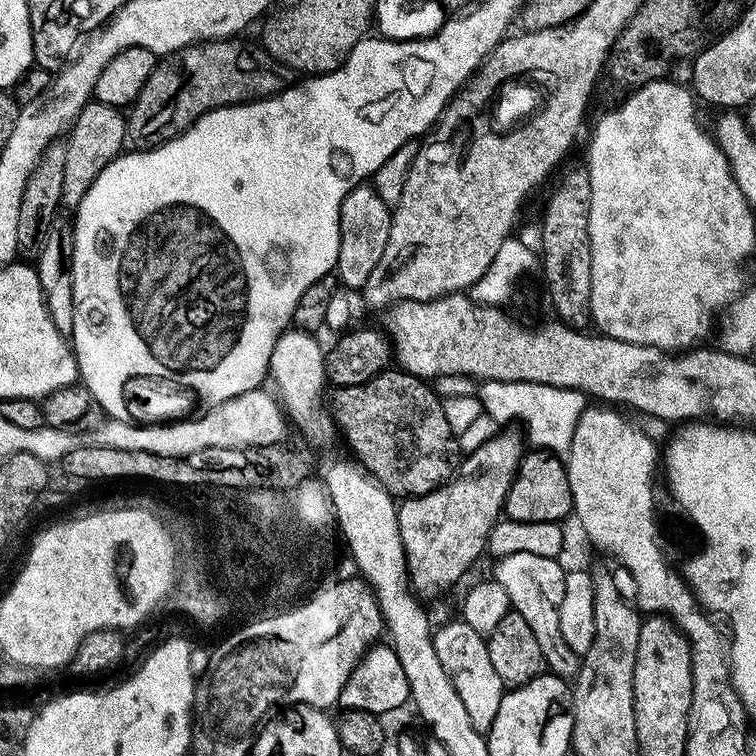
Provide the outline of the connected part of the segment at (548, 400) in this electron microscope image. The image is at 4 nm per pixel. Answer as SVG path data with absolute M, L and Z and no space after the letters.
M484 380L477 385L476 397L486 418L500 424L498 426L509 425L506 423L514 418L522 420L526 428L524 434L531 447L552 452L563 460L568 457L574 430L588 404L587 395L578 390L525 381Z

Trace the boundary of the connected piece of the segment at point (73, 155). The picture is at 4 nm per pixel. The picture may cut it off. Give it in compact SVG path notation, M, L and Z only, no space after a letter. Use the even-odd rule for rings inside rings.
M93 99L80 111L66 136L66 170L62 174L61 205L75 210L82 202L86 190L94 186L94 178L106 170L106 166L126 148L126 116L123 111ZM125 144L125 145L124 145Z

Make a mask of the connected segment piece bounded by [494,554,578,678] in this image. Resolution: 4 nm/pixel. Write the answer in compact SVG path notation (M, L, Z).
M510 554L499 557L495 561L494 579L506 590L508 603L526 622L530 622L530 630L538 638L538 646L544 652L544 659L555 675L565 678L575 677L578 671L578 656L562 636L559 628L558 614L563 598L565 566L560 565L557 558L541 558L539 554Z

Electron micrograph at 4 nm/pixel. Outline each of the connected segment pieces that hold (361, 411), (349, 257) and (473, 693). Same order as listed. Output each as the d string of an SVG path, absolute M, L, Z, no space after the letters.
M389 370L370 378L370 382L362 382L362 386L335 389L334 395L336 397L333 400L331 397L330 400L330 412L339 435L344 435L349 450L353 452L351 455L358 461L361 469L383 486L389 496L425 496L438 490L455 476L462 459L461 441L452 432L450 423L446 420L444 400L436 394L431 383L403 370Z
M367 183L359 184L347 196L340 207L340 245L338 246L338 262L334 269L339 283L349 290L360 290L374 266L382 256L386 247L386 238L390 238L390 222L392 208L378 198L376 189Z
M456 618L453 624L444 624L435 629L432 637L434 650L438 650L438 662L448 672L458 690L458 698L466 702L466 714L479 732L487 733L491 728L498 708L504 697L506 685L498 674L494 674L494 665L490 662L490 650L485 637L479 636L463 619Z

